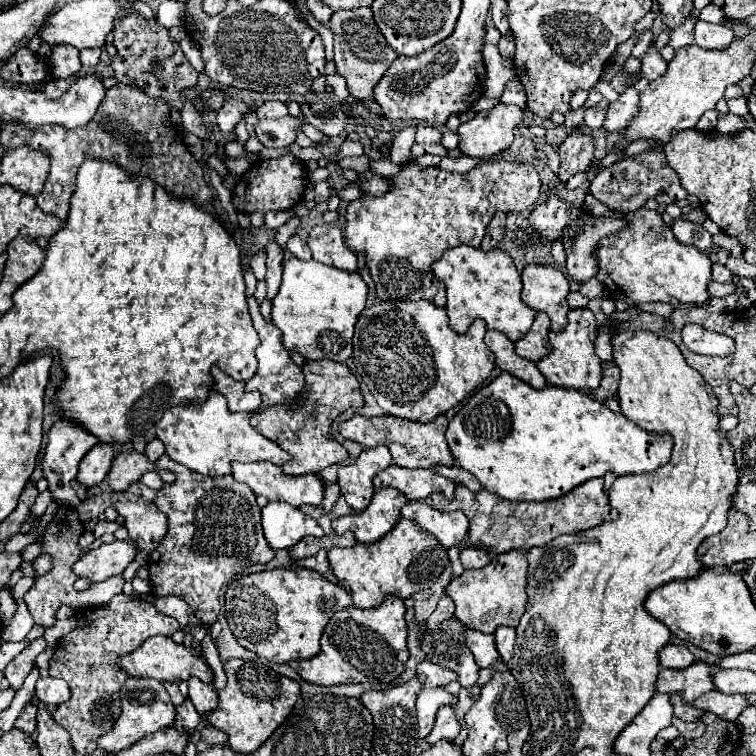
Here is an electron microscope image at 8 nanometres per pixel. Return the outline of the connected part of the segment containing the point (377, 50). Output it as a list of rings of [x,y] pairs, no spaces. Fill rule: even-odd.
[[[371,8],[337,12],[337,14],[333,14],[329,28],[335,32],[335,66],[337,66],[337,72],[347,80],[349,94],[361,102],[375,100],[373,88],[385,76],[387,68],[393,64],[397,54],[387,44],[385,36],[379,32],[379,28],[371,16]]]

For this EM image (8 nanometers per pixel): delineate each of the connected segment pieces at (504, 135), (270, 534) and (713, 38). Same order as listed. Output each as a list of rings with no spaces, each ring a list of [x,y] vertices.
[[[497,104],[495,108],[479,112],[473,120],[457,128],[459,134],[457,148],[461,150],[463,156],[489,160],[511,146],[513,128],[517,128],[521,120],[523,120],[521,108]]]
[[[269,502],[263,510],[263,532],[273,550],[289,550],[305,536],[321,538],[321,526],[311,518],[305,516],[299,508],[283,504],[283,502]]]
[[[699,20],[695,26],[697,46],[709,50],[723,50],[733,42],[733,30],[723,24],[709,24]]]

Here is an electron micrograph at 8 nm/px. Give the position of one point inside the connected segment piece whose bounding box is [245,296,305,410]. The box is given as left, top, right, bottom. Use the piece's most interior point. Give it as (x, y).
(278, 379)

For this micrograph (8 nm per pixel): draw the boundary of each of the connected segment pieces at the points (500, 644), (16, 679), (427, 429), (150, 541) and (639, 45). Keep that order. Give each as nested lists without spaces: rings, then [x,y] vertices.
[[[499,626],[495,630],[495,644],[501,654],[503,662],[511,662],[513,658],[513,644],[515,644],[515,628],[509,626]]]
[[[41,638],[41,642],[35,640],[35,642],[33,642],[29,648],[25,648],[13,662],[9,662],[9,666],[7,666],[7,670],[5,670],[5,678],[9,680],[9,684],[11,684],[15,690],[19,690],[19,688],[23,686],[23,680],[25,680],[27,674],[31,672],[31,666],[33,666],[37,654],[43,652],[43,650],[45,650],[45,644],[43,644],[43,638]]]
[[[353,416],[351,420],[347,420],[339,426],[339,432],[347,440],[353,440],[353,442],[361,444],[363,448],[375,448],[375,446],[381,446],[381,444],[387,446],[391,450],[393,462],[397,466],[433,468],[437,464],[443,464],[443,466],[453,464],[453,454],[447,446],[447,440],[445,440],[447,424],[449,424],[449,420],[445,416],[437,416],[429,424],[419,424],[419,422],[411,422],[411,420],[397,420],[397,418],[391,418],[391,416],[383,416],[383,418]]]
[[[129,490],[129,492],[107,492],[107,494],[103,494],[103,496],[89,498],[89,500],[81,502],[79,508],[77,508],[79,520],[81,520],[81,522],[87,522],[87,520],[93,520],[93,518],[99,518],[99,514],[103,514],[105,508],[109,508],[109,506],[113,506],[113,508],[119,512],[119,516],[123,516],[125,528],[129,530],[129,538],[131,538],[141,550],[145,550],[145,552],[151,554],[151,552],[163,542],[163,538],[165,538],[165,534],[167,534],[167,524],[169,524],[169,522],[167,522],[167,516],[165,516],[163,512],[159,512],[153,502],[145,500],[143,496],[137,496],[137,494],[131,492],[131,490]]]
[[[645,32],[643,36],[641,36],[641,40],[635,44],[635,48],[633,48],[633,56],[635,58],[643,58],[645,56],[645,52],[647,52],[647,46],[649,46],[649,42],[651,42],[651,38],[653,38],[653,34],[651,32]]]

